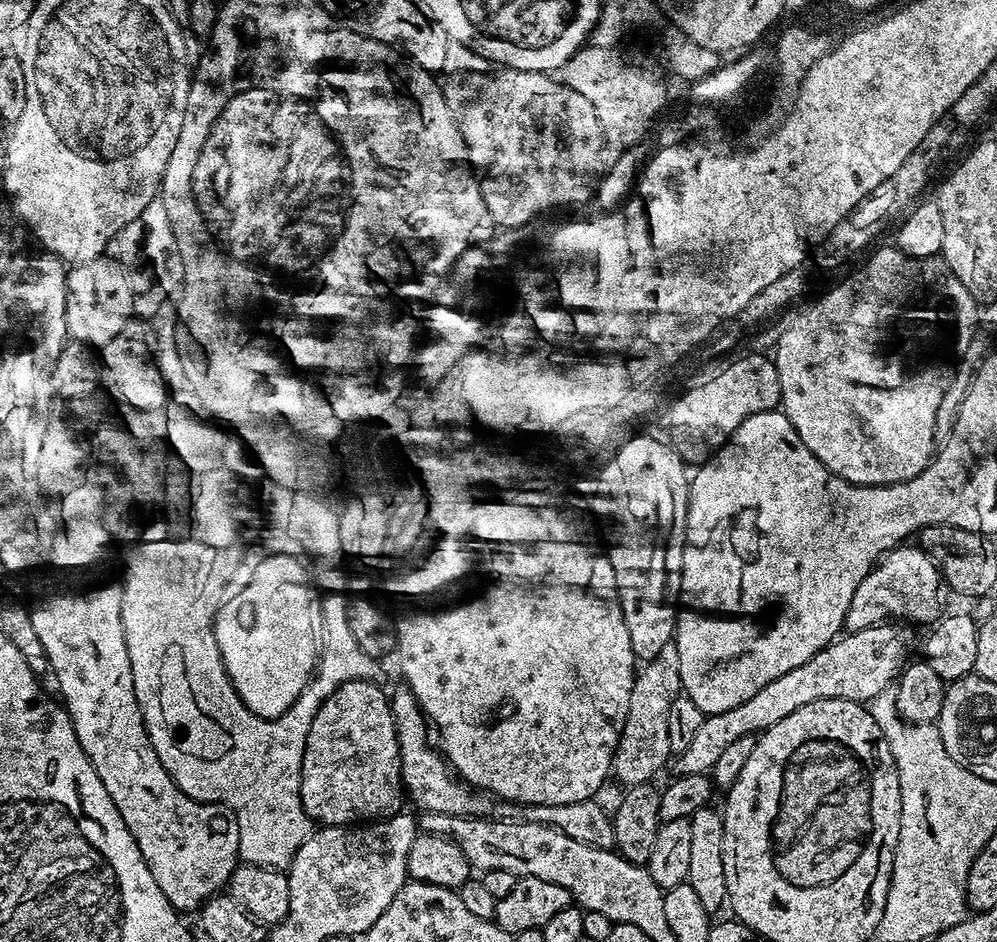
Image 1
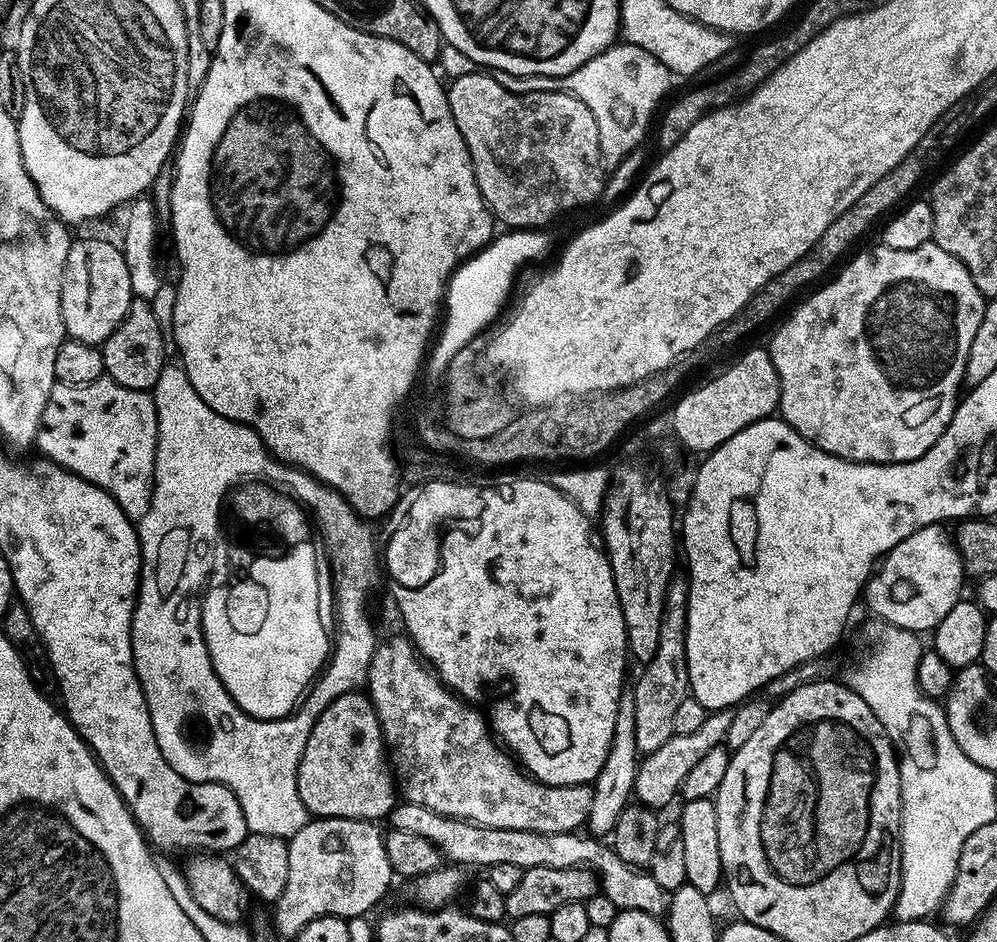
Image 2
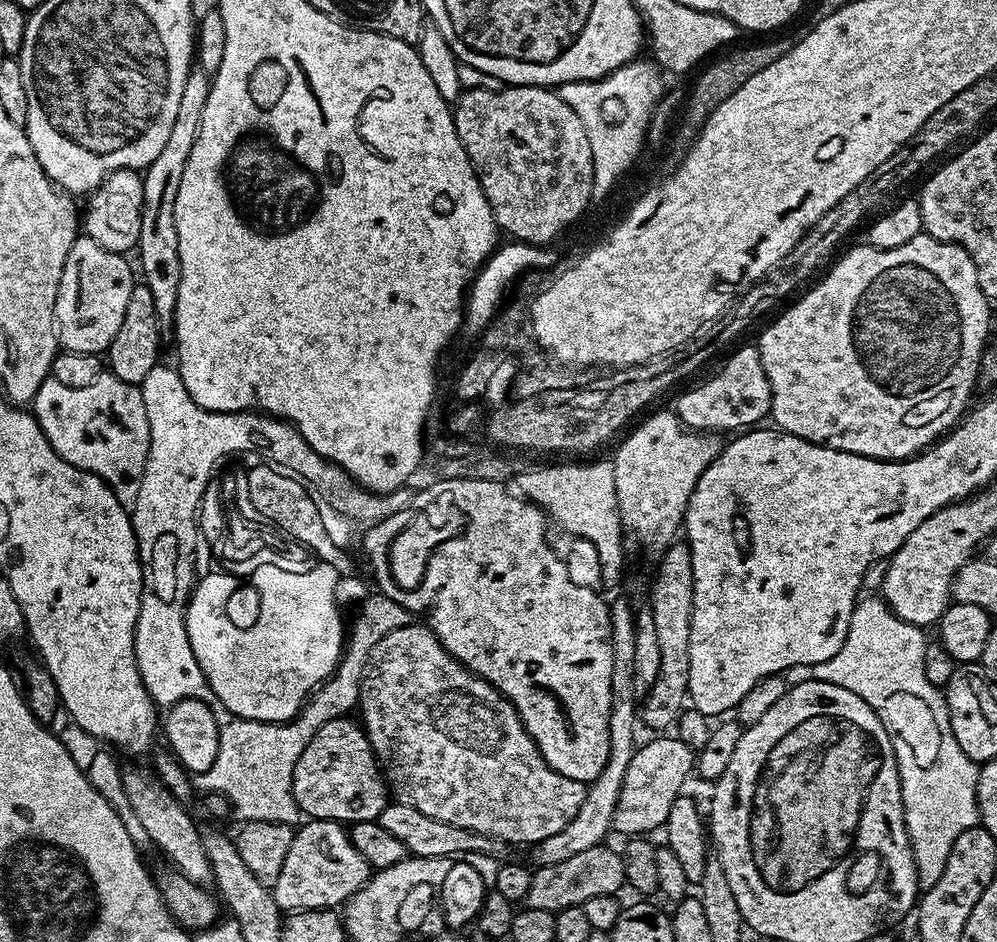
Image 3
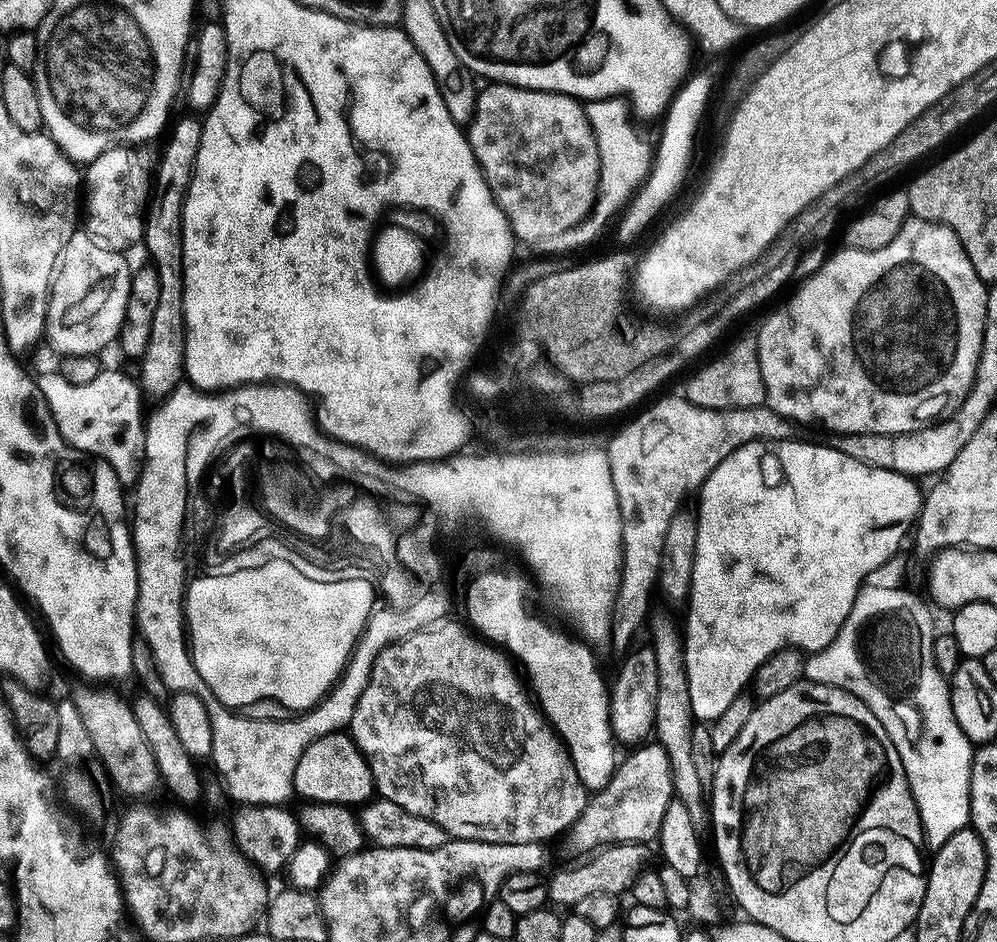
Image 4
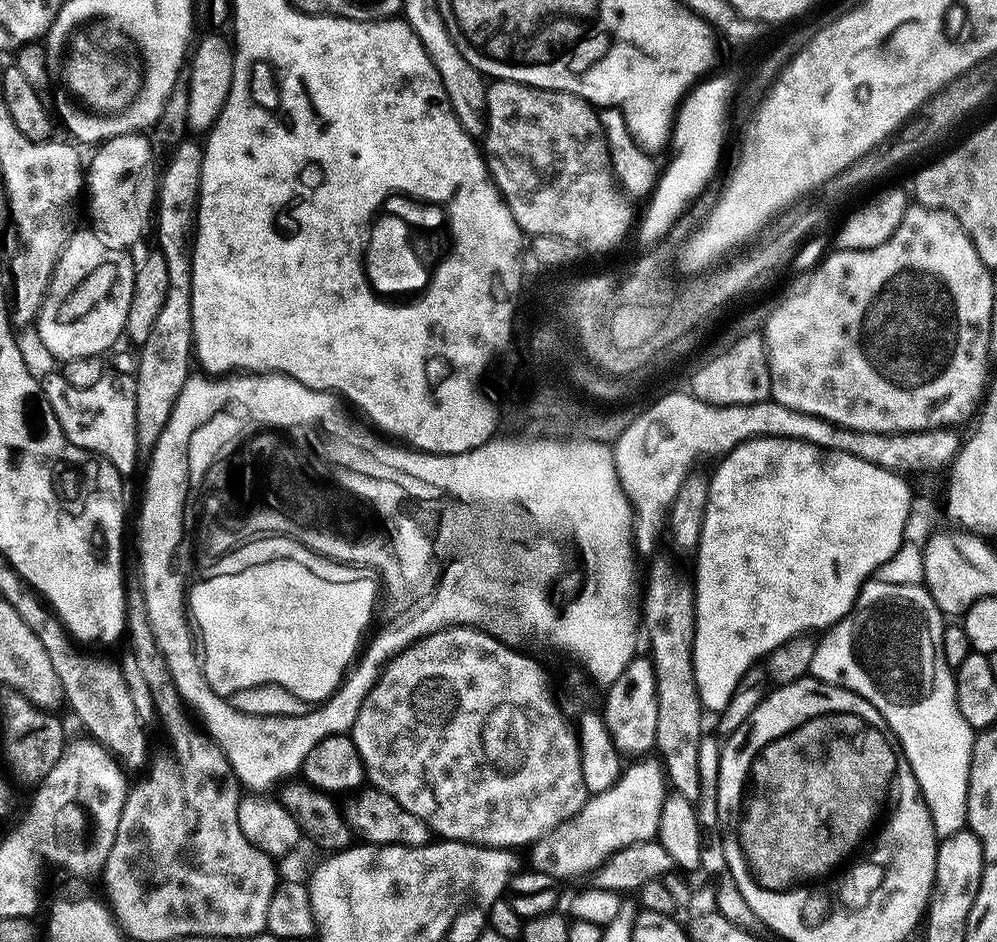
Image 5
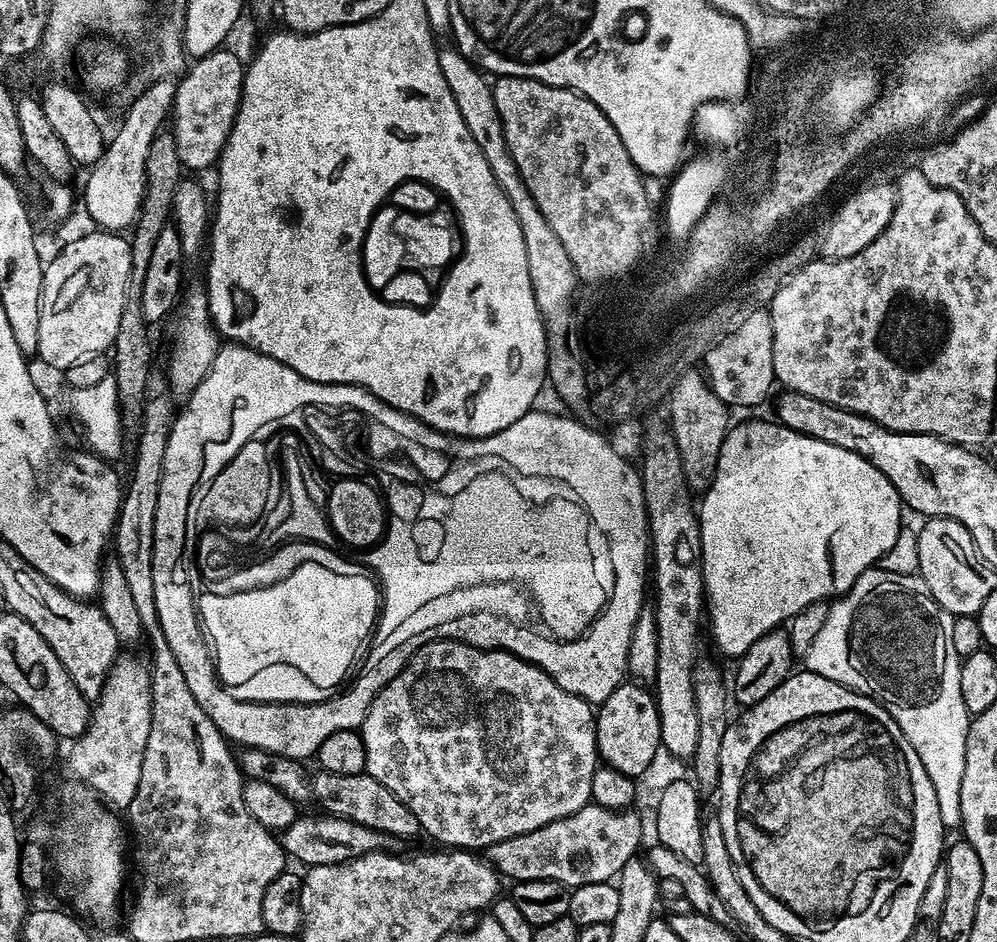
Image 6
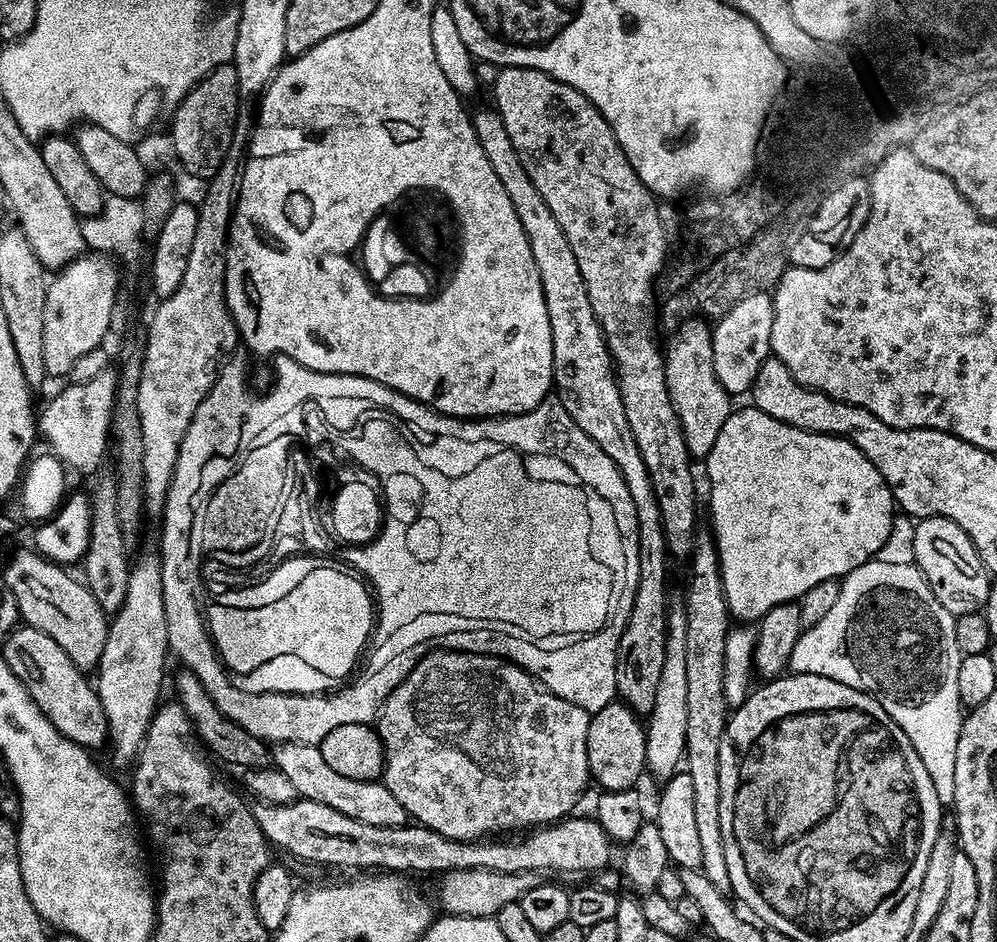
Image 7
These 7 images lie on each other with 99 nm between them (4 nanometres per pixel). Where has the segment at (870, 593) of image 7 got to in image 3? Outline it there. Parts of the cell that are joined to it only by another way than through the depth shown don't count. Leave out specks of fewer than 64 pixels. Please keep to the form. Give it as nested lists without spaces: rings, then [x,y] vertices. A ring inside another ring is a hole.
[[[857,599],[842,650],[838,650],[838,654],[826,662],[811,665],[810,676],[811,679],[830,682],[858,694],[858,698],[865,700],[876,711],[882,726],[888,731],[900,771],[904,825],[916,863],[916,879],[919,887],[926,890],[934,886],[938,878],[942,878],[942,870],[946,870],[946,858],[950,858],[950,846],[954,846],[954,838],[958,838],[962,830],[977,827],[980,819],[980,808],[976,805],[978,764],[964,753],[962,746],[958,746],[958,738],[954,738],[945,693],[935,688],[930,678],[926,678],[925,629],[895,616],[883,599],[864,599]]]

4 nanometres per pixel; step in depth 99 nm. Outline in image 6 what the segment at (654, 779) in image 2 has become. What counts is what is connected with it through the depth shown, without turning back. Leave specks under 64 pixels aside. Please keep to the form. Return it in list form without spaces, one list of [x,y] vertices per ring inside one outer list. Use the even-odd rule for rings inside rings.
[[[590,802],[582,810],[566,818],[558,818],[558,822],[550,822],[538,830],[530,830],[530,834],[518,834],[514,838],[494,842],[486,849],[486,859],[501,877],[508,879],[509,876],[509,881],[553,880],[574,889],[594,882],[606,884],[615,881],[621,870],[640,851],[639,818],[635,811],[603,808]]]

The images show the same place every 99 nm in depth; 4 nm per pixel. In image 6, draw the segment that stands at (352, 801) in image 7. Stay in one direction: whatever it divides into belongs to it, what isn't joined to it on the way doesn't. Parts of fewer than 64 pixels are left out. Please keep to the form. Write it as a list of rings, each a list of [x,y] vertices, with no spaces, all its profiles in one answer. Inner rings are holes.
[[[323,770],[313,771],[310,776],[312,800],[320,803],[325,813],[338,818],[346,818],[350,822],[358,822],[358,826],[368,826],[370,830],[385,832],[391,836],[407,838],[421,835],[422,829],[418,818],[410,814],[410,810],[382,782],[368,775],[367,771],[358,774],[330,774]]]

